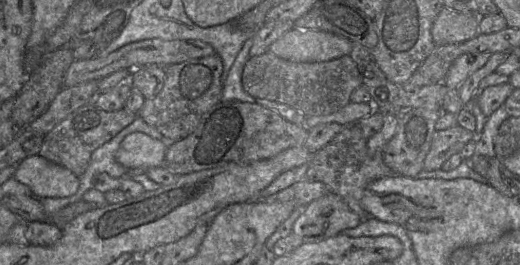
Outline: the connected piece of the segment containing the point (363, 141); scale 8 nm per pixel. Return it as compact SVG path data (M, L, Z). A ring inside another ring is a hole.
M378 110L368 117L360 118L345 126L324 148L313 154L309 164L306 180L323 182L332 193L340 196L351 210L367 218L361 205L366 187L373 181L393 175L384 162L384 155L369 155L367 142L370 137L379 132L384 123L384 115Z

